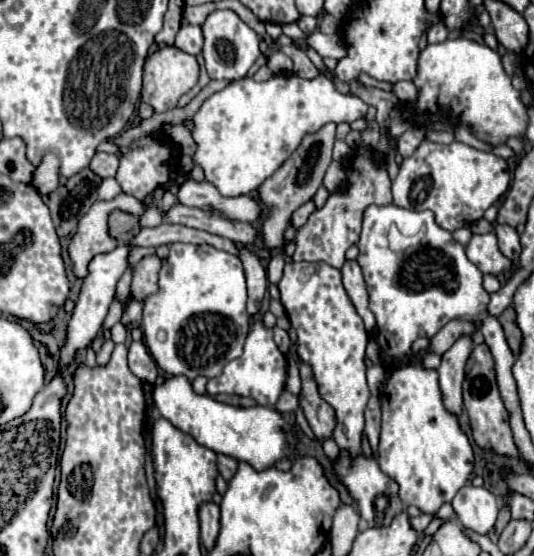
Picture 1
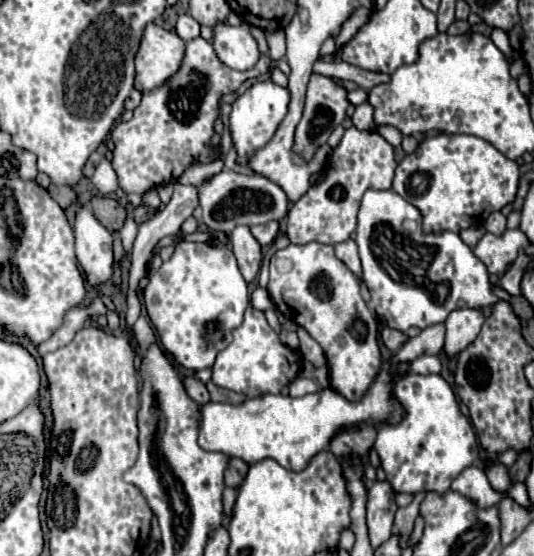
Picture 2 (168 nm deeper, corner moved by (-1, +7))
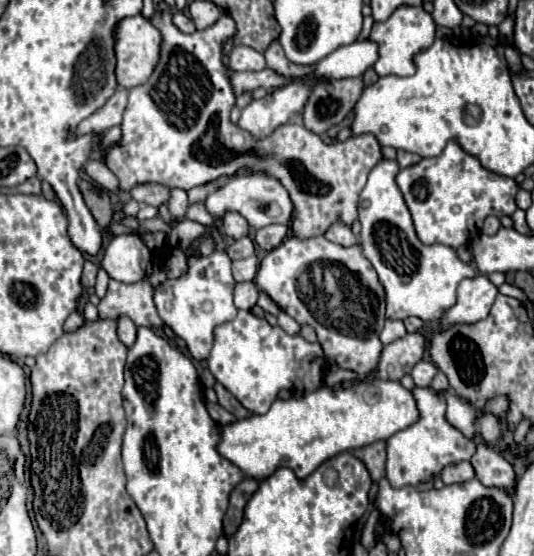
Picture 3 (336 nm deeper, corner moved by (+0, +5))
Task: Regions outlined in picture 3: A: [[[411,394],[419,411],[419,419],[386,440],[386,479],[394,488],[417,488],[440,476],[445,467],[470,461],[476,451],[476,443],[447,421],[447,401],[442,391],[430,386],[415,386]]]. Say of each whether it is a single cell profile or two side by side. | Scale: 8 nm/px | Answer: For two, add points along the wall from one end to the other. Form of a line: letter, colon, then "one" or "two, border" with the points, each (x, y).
A: one

